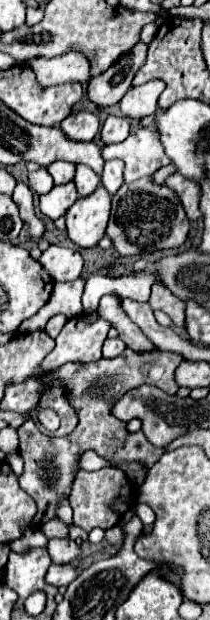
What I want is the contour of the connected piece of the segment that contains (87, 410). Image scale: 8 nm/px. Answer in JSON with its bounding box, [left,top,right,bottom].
[18,350,182,528]

